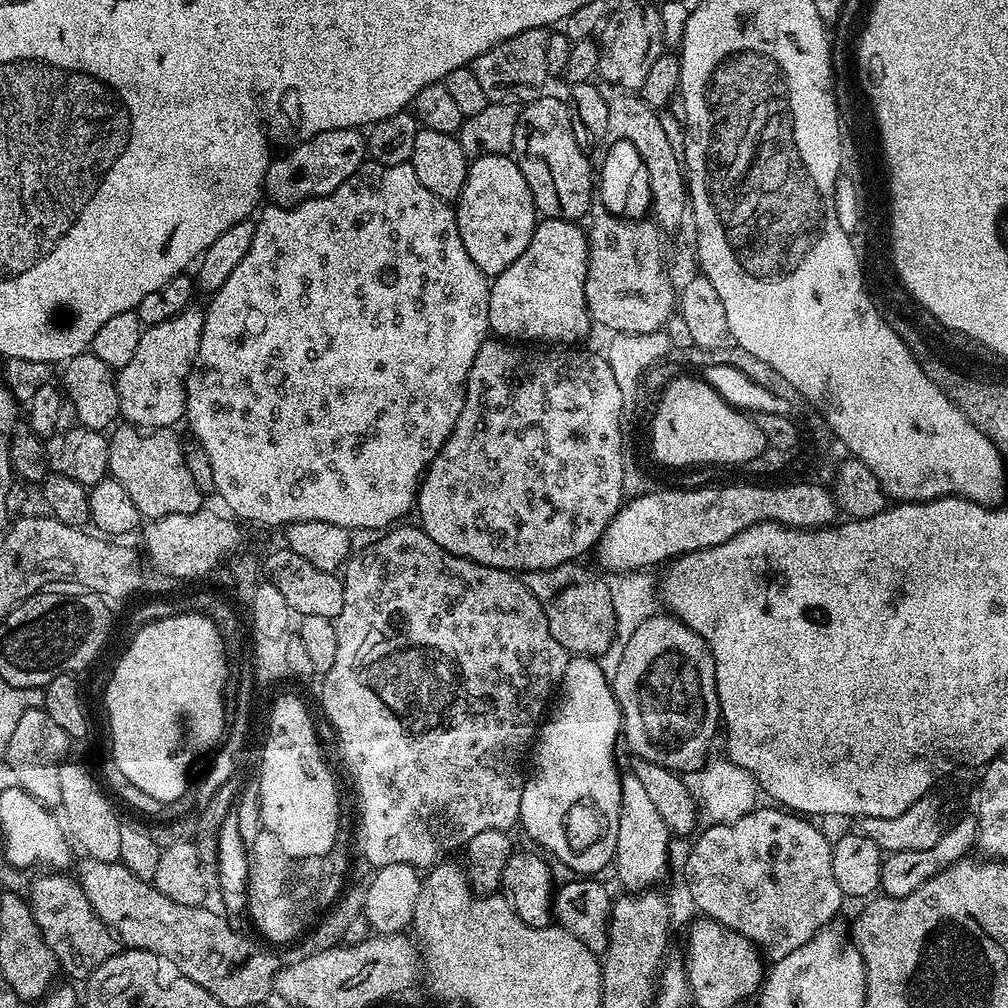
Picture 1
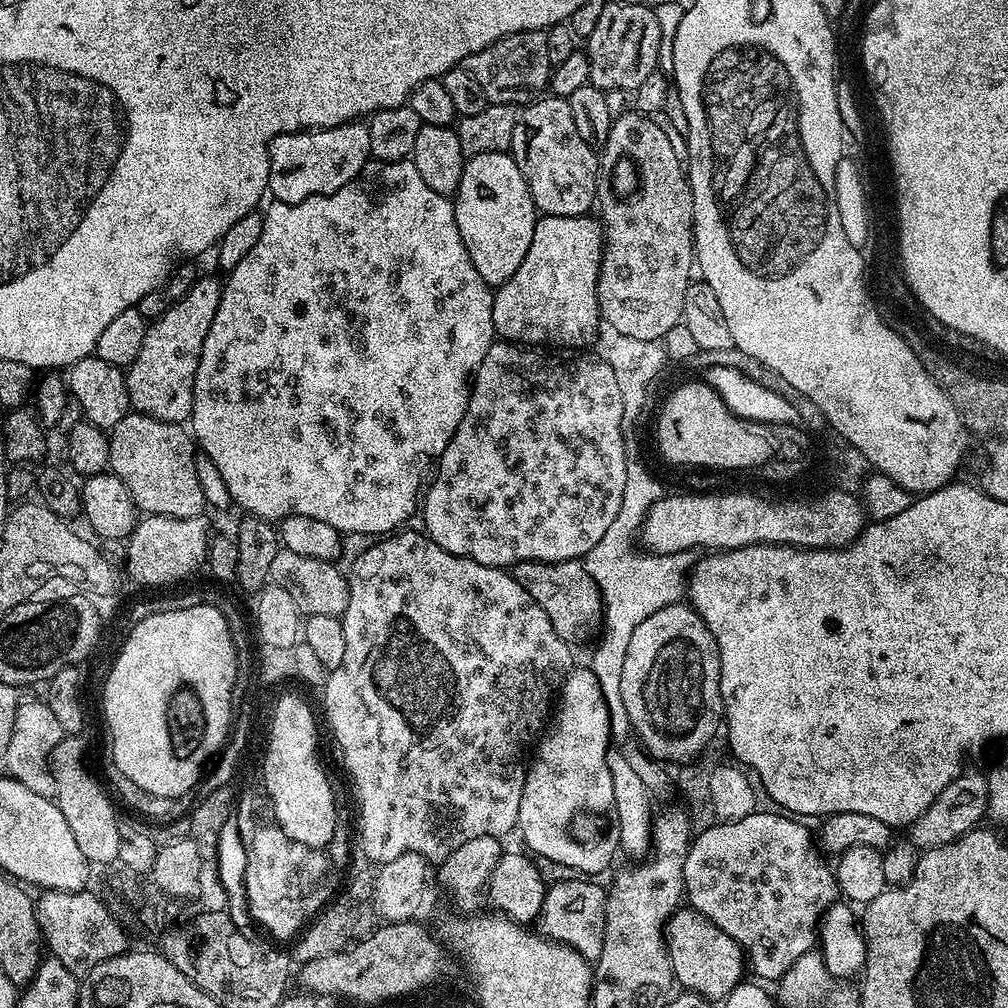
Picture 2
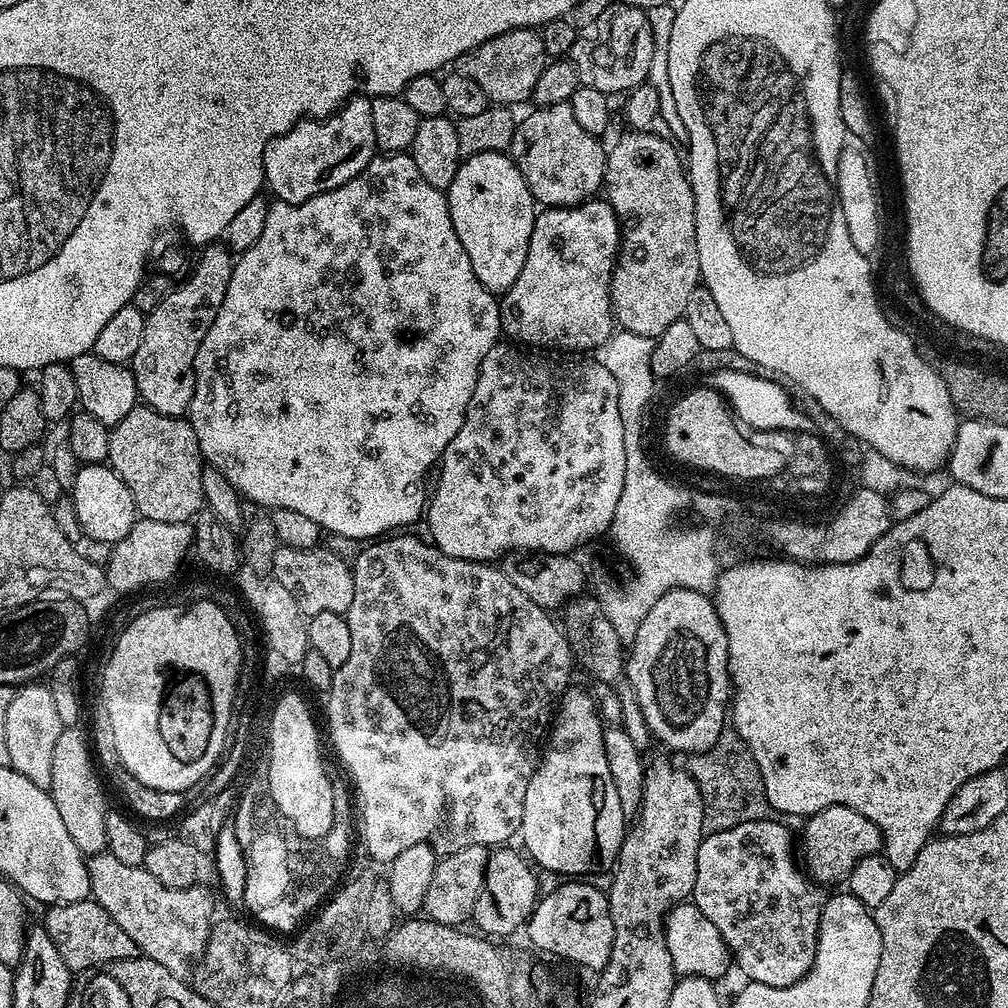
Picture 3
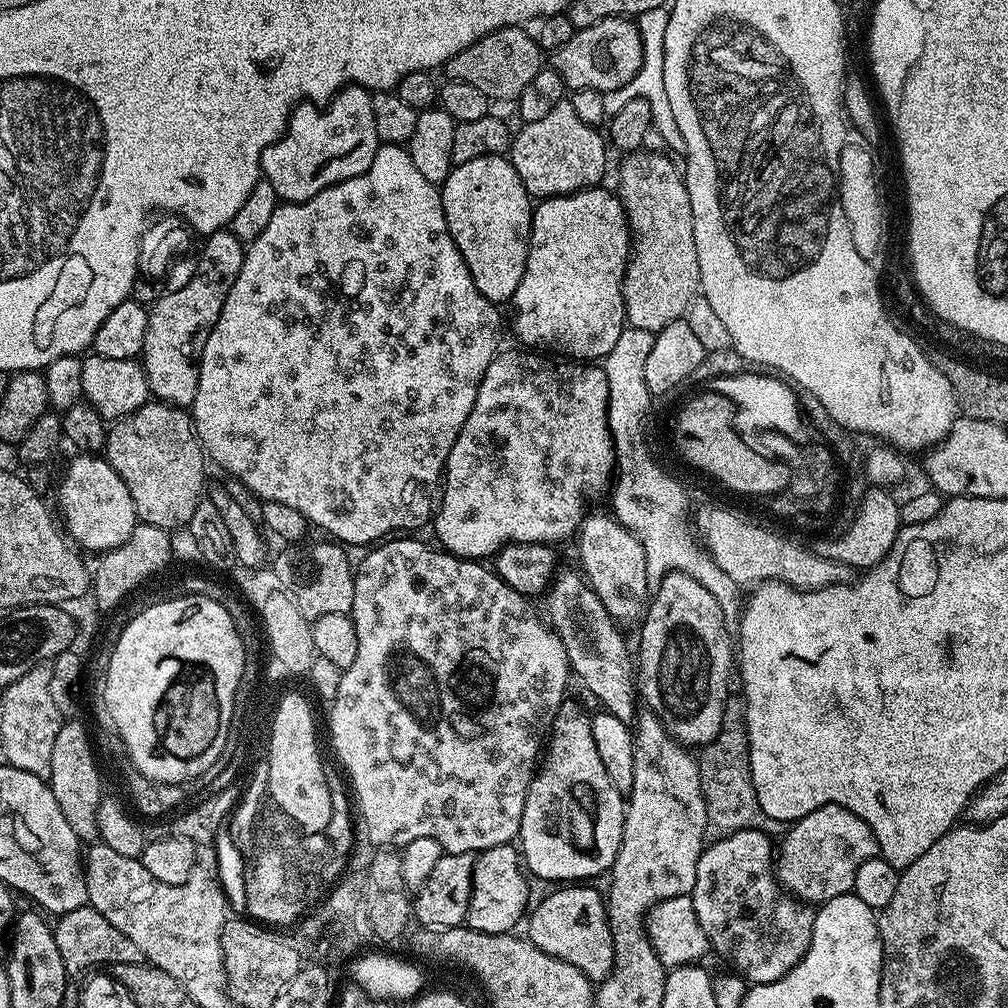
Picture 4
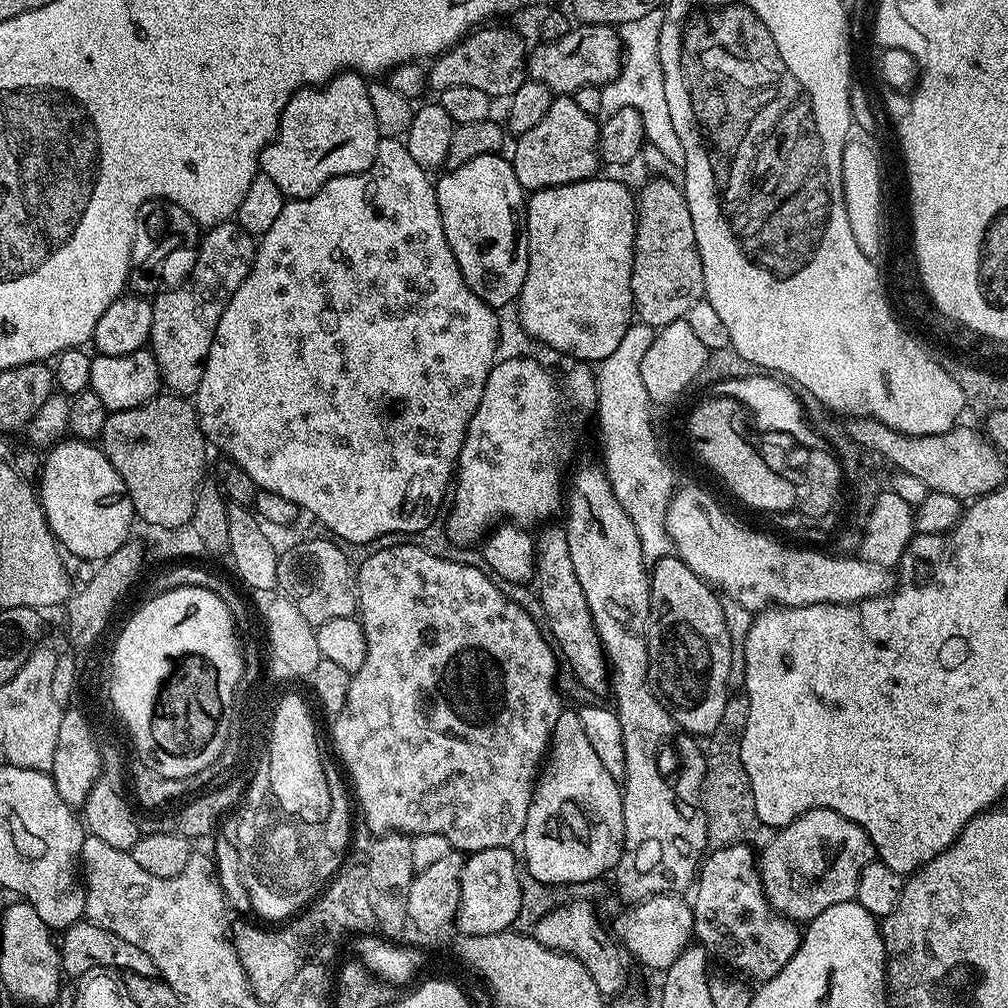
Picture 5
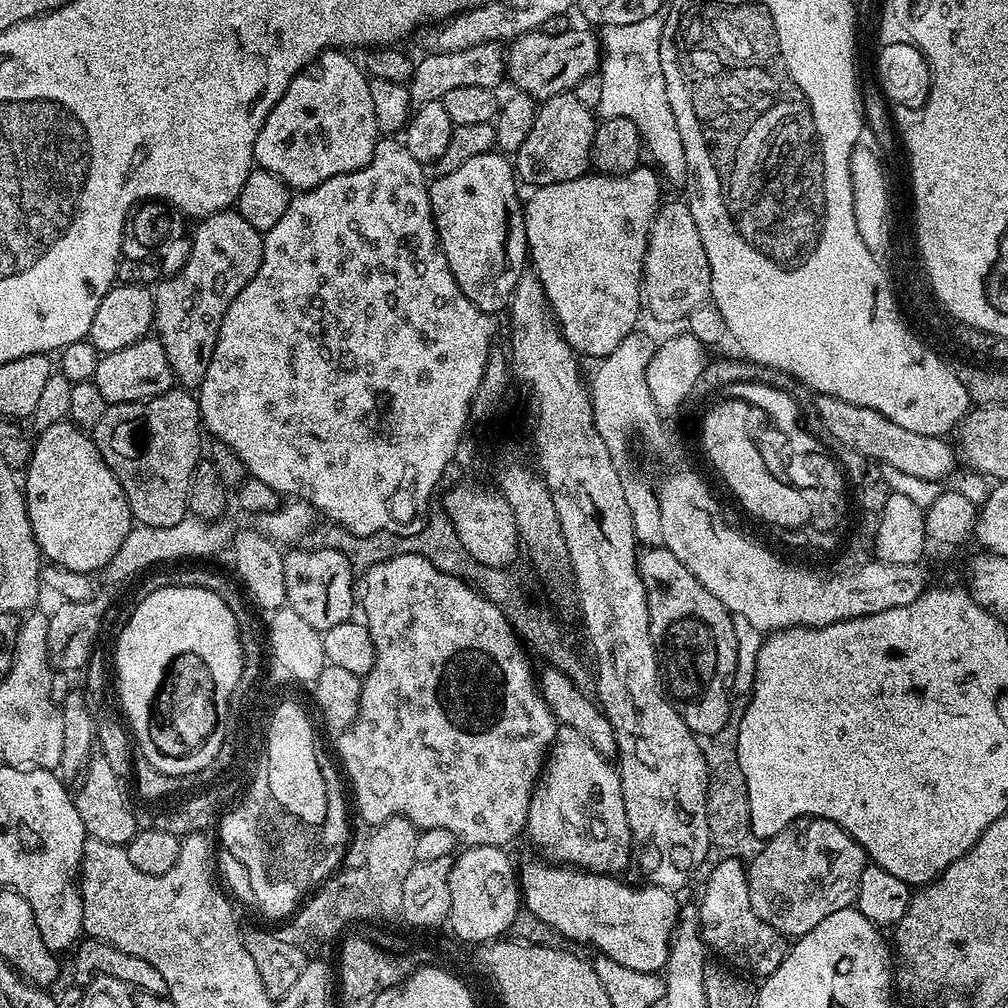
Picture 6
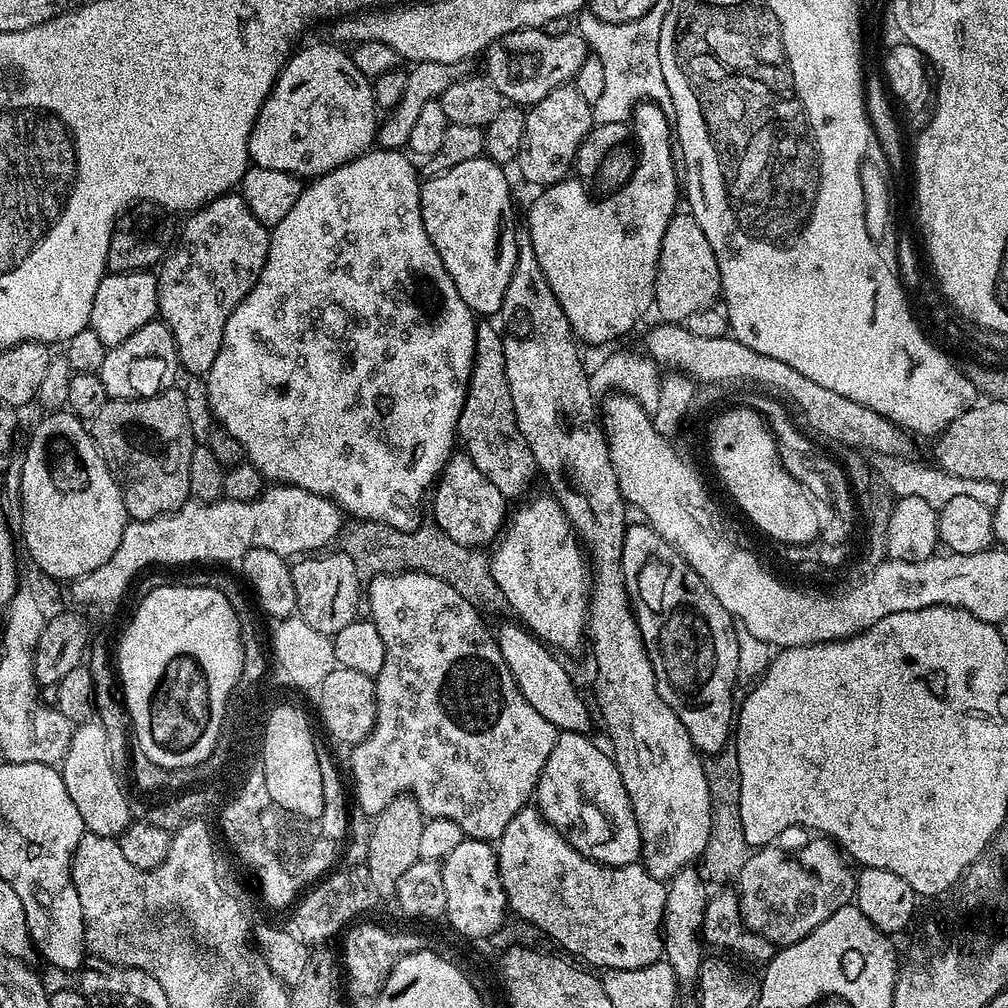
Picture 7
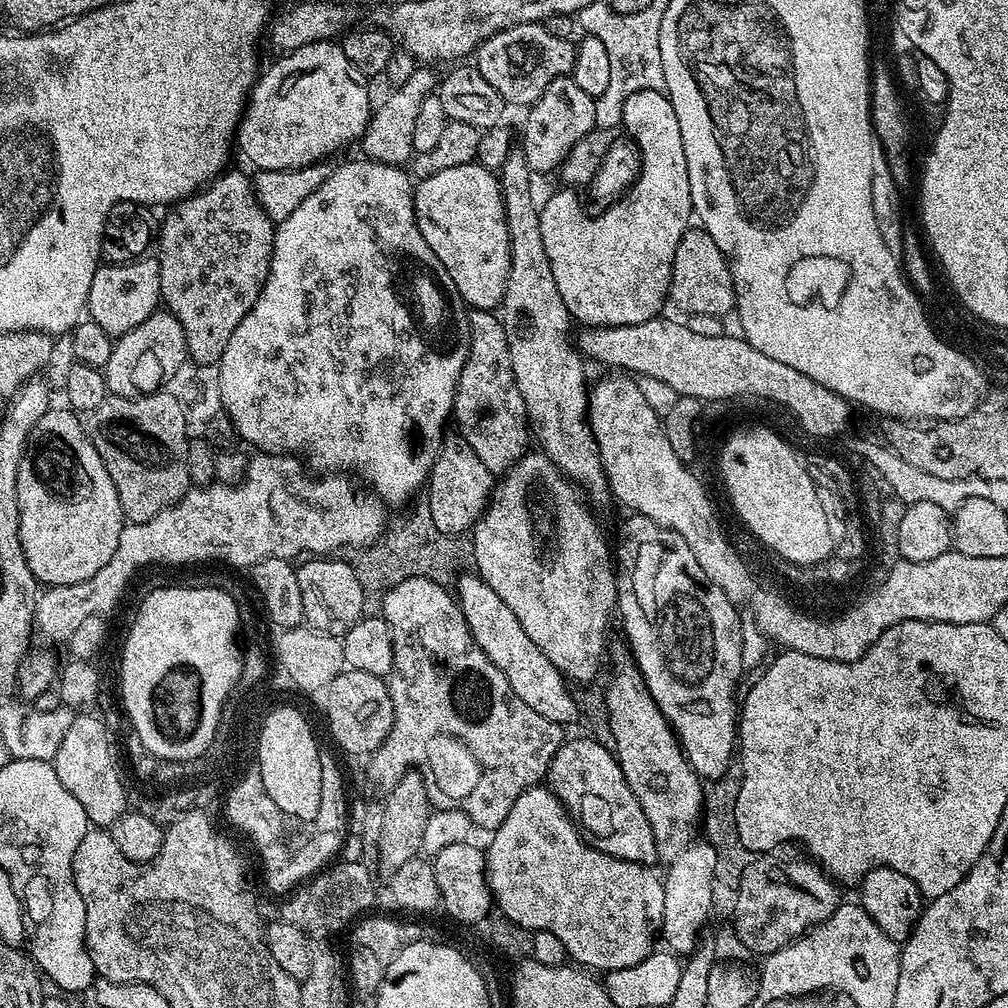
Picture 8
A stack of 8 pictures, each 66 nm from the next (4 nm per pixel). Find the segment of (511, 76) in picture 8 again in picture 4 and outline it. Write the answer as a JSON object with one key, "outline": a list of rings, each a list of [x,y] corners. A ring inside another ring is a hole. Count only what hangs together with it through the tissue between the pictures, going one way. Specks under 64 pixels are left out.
{"outline":[[[611,16],[594,22],[594,26],[578,28],[566,46],[551,53],[550,64],[560,75],[565,89],[593,88],[605,93],[631,82],[640,69],[643,53],[637,21],[626,16]]]}

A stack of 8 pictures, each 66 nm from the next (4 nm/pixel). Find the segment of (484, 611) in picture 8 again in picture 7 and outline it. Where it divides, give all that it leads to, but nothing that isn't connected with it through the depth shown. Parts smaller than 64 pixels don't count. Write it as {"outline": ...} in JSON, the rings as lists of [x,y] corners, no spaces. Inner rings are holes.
{"outline":[[[519,623],[504,624],[495,629],[496,645],[502,650],[502,658],[514,674],[518,690],[560,732],[591,733],[592,716],[588,713],[588,704],[583,700],[581,689],[572,680],[571,671],[559,660],[557,653],[549,645],[541,642],[527,628]]]}

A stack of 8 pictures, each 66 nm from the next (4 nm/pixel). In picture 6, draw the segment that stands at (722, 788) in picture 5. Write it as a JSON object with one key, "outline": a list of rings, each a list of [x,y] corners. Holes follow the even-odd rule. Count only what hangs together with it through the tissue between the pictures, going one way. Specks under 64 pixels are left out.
{"outline":[[[728,723],[718,734],[703,736],[699,739],[703,756],[709,768],[707,782],[707,830],[711,846],[708,860],[716,863],[735,858],[752,859],[763,848],[763,841],[752,835],[750,822],[749,795],[746,794],[746,780],[737,762],[737,730],[735,723]]]}

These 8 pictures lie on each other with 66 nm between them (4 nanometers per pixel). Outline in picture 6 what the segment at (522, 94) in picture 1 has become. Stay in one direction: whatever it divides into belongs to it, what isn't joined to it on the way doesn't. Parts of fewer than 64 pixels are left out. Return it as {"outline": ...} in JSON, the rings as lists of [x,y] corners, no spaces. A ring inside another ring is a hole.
{"outline":[[[499,43],[479,44],[453,52],[433,51],[431,55],[416,60],[416,69],[407,83],[413,105],[419,106],[435,100],[443,101],[444,96],[458,86],[482,86],[496,90],[499,89],[500,83],[505,83],[506,52]]]}

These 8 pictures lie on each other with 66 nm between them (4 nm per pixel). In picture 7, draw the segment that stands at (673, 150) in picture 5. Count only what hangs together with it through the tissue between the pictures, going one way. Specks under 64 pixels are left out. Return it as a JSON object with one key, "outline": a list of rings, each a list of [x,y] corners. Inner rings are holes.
{"outline":[[[657,2],[642,18],[621,24],[602,22],[591,10],[579,13],[578,34],[587,42],[595,56],[602,58],[602,67],[606,74],[602,98],[598,98],[598,102],[592,105],[595,123],[631,121],[633,108],[641,102],[654,103],[662,111],[671,113],[670,90],[666,90],[666,78],[662,78],[662,62],[658,62],[658,38],[666,13],[668,4],[664,2]]]}

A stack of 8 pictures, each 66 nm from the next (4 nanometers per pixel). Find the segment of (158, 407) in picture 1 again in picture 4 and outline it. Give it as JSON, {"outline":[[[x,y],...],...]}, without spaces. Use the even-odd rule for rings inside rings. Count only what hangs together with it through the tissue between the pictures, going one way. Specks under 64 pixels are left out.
{"outline":[[[221,230],[207,237],[204,249],[200,252],[200,261],[192,272],[192,277],[181,288],[173,292],[165,291],[156,303],[148,308],[148,325],[146,326],[146,342],[142,353],[142,363],[148,391],[157,401],[175,404],[178,408],[187,409],[194,402],[194,394],[198,394],[198,374],[200,373],[200,355],[206,346],[206,338],[210,338],[210,330],[218,322],[218,314],[222,314],[222,306],[226,302],[226,294],[230,294],[230,286],[234,286],[234,278],[238,278],[238,270],[242,270],[245,245],[231,230]]]}

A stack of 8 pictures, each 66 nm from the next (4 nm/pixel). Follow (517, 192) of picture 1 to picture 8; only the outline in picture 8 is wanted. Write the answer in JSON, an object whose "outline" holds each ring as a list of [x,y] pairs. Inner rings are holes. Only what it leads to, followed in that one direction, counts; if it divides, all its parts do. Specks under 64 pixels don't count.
{"outline":[[[477,162],[453,166],[451,170],[438,170],[438,174],[430,174],[430,178],[415,185],[412,197],[418,230],[422,230],[426,246],[434,250],[440,267],[446,270],[450,284],[456,287],[457,294],[468,303],[467,307],[499,309],[504,302],[510,274],[510,234],[497,173]]]}

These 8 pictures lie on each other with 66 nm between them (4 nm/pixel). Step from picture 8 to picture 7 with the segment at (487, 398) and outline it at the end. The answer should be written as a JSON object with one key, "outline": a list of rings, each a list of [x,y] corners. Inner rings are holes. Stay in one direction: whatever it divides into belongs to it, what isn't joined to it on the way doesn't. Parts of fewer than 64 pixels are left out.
{"outline":[[[480,322],[476,326],[476,353],[472,363],[472,377],[468,383],[468,393],[458,418],[456,434],[463,451],[498,486],[505,498],[523,497],[528,483],[537,479],[538,469],[526,438],[518,430],[514,414],[514,402],[510,398],[510,382],[506,382],[506,350],[499,327],[492,322]]]}

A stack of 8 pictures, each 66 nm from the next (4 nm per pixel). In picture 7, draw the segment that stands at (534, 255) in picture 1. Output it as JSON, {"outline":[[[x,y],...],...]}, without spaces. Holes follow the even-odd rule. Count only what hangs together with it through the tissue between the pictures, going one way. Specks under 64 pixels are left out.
{"outline":[[[641,102],[633,108],[630,124],[634,129],[634,140],[640,143],[640,150],[638,148],[633,174],[623,186],[602,195],[601,200],[595,200],[580,185],[583,183],[579,179],[565,178],[557,184],[547,185],[541,191],[544,193],[528,208],[526,234],[534,246],[534,254],[538,254],[542,274],[546,274],[550,290],[554,290],[554,298],[558,298],[573,336],[583,343],[585,340],[588,344],[608,344],[626,335],[639,322],[640,315],[653,307],[662,238],[666,234],[666,226],[677,215],[676,199],[682,196],[678,160],[674,155],[674,128],[669,113],[654,103]]]}

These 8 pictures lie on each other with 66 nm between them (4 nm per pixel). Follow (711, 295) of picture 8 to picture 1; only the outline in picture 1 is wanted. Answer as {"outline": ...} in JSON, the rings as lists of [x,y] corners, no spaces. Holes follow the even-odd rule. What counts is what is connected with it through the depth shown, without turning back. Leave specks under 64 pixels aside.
{"outline":[[[620,94],[615,98],[609,99],[608,109],[610,110],[610,126],[608,135],[612,140],[629,140],[642,154],[642,162],[646,162],[646,170],[650,174],[650,186],[652,187],[652,208],[656,220],[665,228],[666,231],[675,233],[680,227],[680,219],[686,214],[686,209],[690,204],[688,186],[686,183],[686,173],[682,163],[681,153],[672,145],[672,140],[668,137],[668,132],[664,129],[664,124],[660,121],[661,113],[657,109],[651,108],[639,94]],[[596,210],[591,213],[590,221],[592,225],[587,225],[586,235],[588,237],[588,269],[586,270],[586,286],[584,293],[586,294],[586,306],[588,313],[592,316],[593,325],[609,328],[609,333],[630,332],[632,334],[650,334],[651,332],[661,331],[667,325],[668,320],[677,311],[678,308],[678,292],[674,287],[673,277],[670,275],[669,269],[664,269],[664,240],[660,237],[660,228],[652,221],[652,218],[639,218],[631,221],[610,214],[603,210]]]}

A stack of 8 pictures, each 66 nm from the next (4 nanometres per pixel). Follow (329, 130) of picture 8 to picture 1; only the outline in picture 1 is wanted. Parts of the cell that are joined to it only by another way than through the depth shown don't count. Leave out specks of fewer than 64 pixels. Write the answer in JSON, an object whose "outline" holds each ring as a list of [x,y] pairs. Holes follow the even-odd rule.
{"outline":[[[354,128],[330,130],[289,147],[285,156],[277,155],[268,166],[264,192],[269,201],[291,206],[315,196],[329,196],[342,182],[357,175],[366,160],[366,136]]]}

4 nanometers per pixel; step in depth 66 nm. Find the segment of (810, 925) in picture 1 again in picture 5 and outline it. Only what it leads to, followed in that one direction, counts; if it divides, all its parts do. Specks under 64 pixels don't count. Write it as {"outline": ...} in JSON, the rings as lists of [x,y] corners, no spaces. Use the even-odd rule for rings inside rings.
{"outline":[[[743,842],[726,846],[724,849],[714,849],[705,855],[694,881],[696,900],[691,901],[694,936],[700,947],[705,948],[715,959],[717,956],[718,959],[725,960],[730,966],[729,969],[748,978],[757,976],[757,981],[763,982],[779,974],[782,966],[786,966],[786,962],[794,958],[794,954],[800,948],[802,932],[797,921],[779,916],[768,905],[760,881],[757,853],[755,851],[752,853],[747,847],[751,848]]]}

